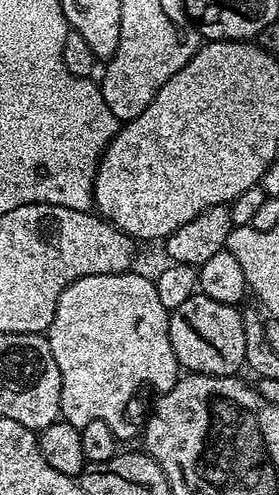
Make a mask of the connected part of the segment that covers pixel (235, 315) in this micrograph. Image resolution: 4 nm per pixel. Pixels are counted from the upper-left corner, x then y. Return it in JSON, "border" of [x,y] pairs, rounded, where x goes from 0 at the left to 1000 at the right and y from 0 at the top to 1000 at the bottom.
{"border":[[[699,592],[634,622],[609,628],[602,663],[609,665],[609,697],[631,715],[631,729],[663,752],[695,758],[846,758],[857,741],[878,739],[882,665],[867,665],[875,638],[857,618],[767,608],[753,600]]]}

